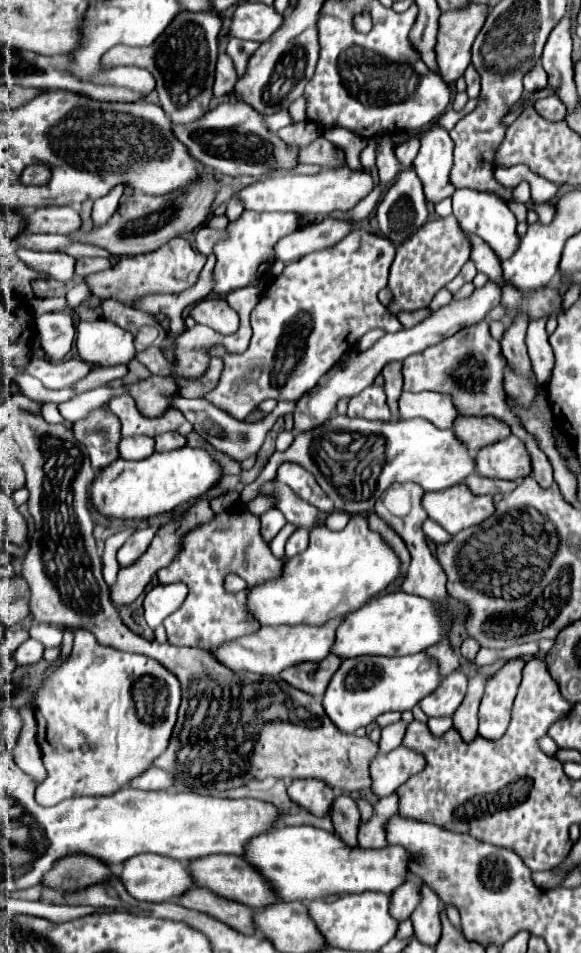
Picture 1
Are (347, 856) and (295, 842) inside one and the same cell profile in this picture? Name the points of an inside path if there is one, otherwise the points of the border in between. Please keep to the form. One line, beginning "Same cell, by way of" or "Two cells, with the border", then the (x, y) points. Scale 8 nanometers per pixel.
Same cell, by way of (321, 859)

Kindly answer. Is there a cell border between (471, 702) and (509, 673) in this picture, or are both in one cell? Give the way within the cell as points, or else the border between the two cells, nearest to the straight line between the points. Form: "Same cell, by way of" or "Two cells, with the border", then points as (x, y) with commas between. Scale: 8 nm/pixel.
Two cells, with the border (479, 733), (478, 712), (481, 704), (481, 697), (485, 694), (485, 683), (488, 683), (490, 674)

